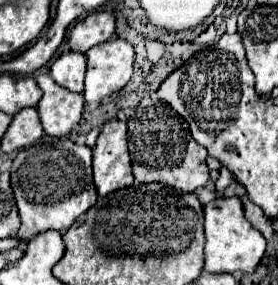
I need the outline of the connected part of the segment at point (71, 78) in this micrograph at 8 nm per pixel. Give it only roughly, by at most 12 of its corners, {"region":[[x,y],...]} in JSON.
{"region":[[59,55],[51,77],[61,87],[81,93],[85,55]]}

